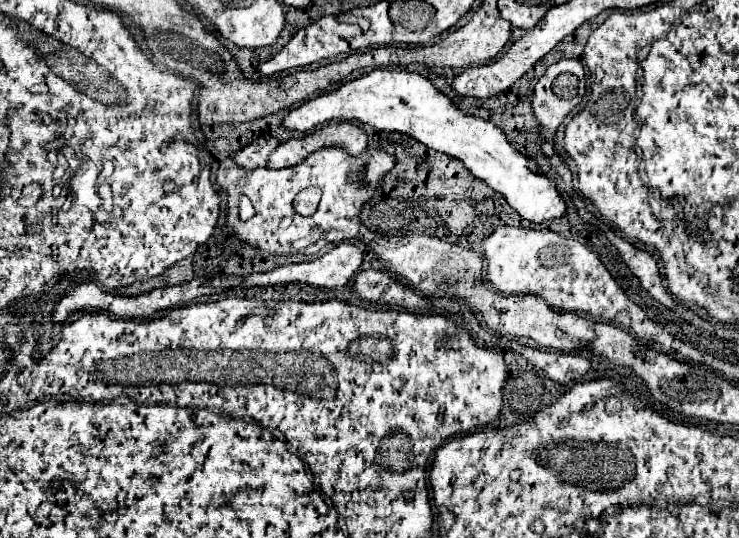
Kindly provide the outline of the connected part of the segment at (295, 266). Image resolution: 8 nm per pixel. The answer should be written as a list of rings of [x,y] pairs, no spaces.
[[[340,243],[330,253],[306,261],[306,263],[290,263],[282,265],[274,271],[266,273],[266,281],[262,285],[276,285],[276,283],[292,283],[302,281],[314,287],[344,287],[360,269],[364,259],[364,251],[354,243]]]

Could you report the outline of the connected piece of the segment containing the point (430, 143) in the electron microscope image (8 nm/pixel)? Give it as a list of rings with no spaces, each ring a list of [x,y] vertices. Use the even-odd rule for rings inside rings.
[[[372,71],[368,75],[362,75],[360,79],[348,81],[344,83],[338,91],[328,93],[328,95],[320,95],[312,101],[306,101],[304,105],[292,109],[286,119],[284,119],[284,127],[286,129],[296,129],[296,131],[310,131],[322,123],[330,123],[330,121],[358,121],[358,123],[366,123],[374,129],[380,131],[400,131],[406,133],[410,137],[414,137],[416,141],[424,143],[428,149],[446,153],[448,157],[454,157],[458,161],[464,163],[464,167],[480,181],[484,181],[486,185],[490,185],[494,191],[498,191],[500,195],[504,195],[504,199],[508,201],[508,205],[522,217],[528,219],[532,223],[544,223],[550,219],[560,219],[566,215],[566,201],[560,197],[556,185],[544,177],[536,165],[534,159],[528,159],[526,155],[522,155],[514,145],[510,145],[510,141],[506,139],[504,131],[500,127],[496,127],[492,121],[482,119],[482,117],[474,117],[464,113],[462,109],[458,109],[458,105],[446,97],[442,91],[438,91],[426,77],[422,77],[420,73],[412,73],[412,71]]]

